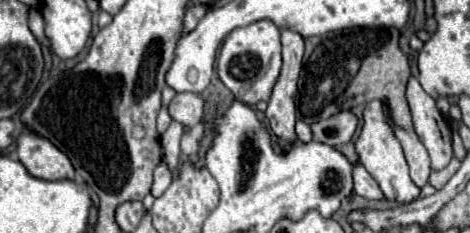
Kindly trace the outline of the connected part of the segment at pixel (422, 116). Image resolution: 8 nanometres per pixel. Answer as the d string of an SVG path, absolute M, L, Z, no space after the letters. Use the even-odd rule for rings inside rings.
M417 76L409 78L407 92L413 126L431 156L431 170L443 170L453 158L451 130L443 114L437 110L435 100L421 88Z

